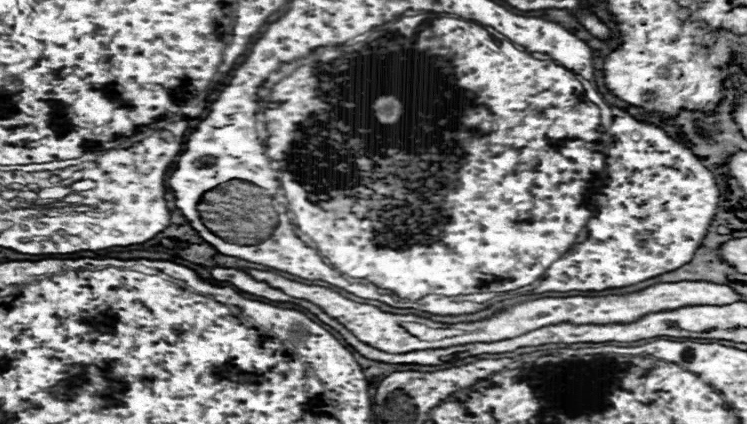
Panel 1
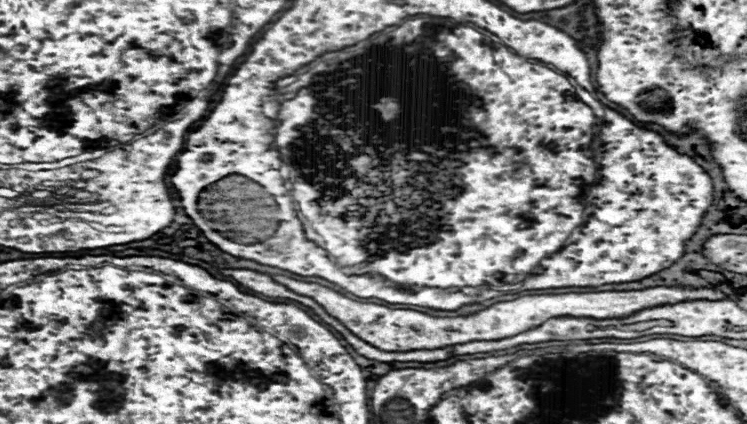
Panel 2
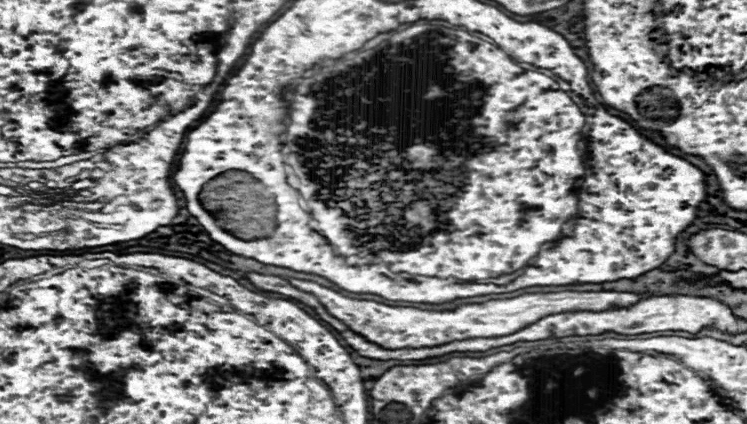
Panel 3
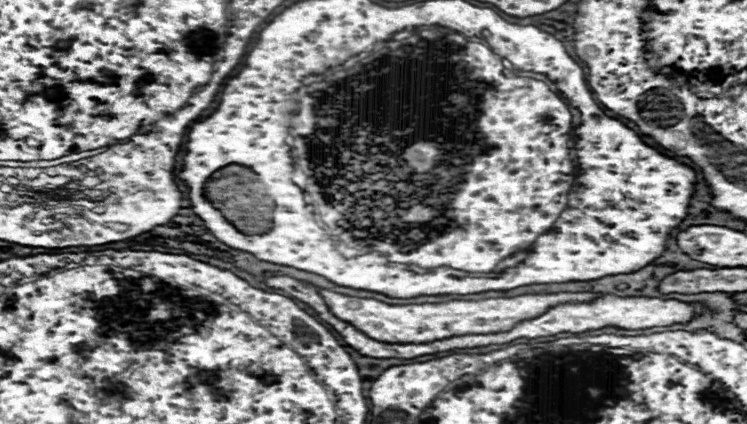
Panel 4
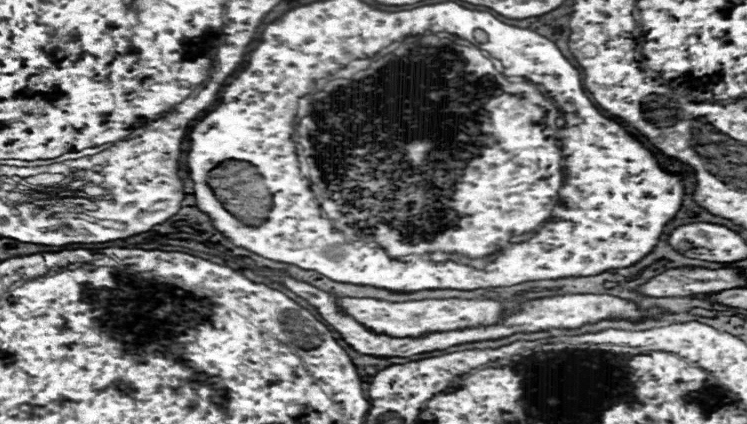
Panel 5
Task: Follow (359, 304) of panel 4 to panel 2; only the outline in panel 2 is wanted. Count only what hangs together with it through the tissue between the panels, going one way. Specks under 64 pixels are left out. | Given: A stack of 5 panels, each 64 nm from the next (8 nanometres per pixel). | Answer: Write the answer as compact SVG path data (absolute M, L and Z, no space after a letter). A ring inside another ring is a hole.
M272 276L278 284L290 288L292 292L298 292L300 296L310 296L330 316L346 324L354 336L360 340L366 340L374 344L376 348L382 348L386 352L406 352L406 350L434 350L454 344L466 344L474 340L498 340L498 338L510 338L518 332L526 332L526 328L536 328L538 324L544 324L546 320L554 316L574 316L574 318L596 318L596 320L608 320L610 316L632 316L634 312L640 312L642 308L658 306L658 304L678 304L682 300L728 300L728 296L722 290L714 288L690 288L690 286L654 286L646 290L632 290L632 292L590 292L590 294L544 294L544 296L522 296L512 302L498 302L478 314L470 316L458 316L458 318L434 318L422 312L414 310L390 310L386 306L378 304L364 304L350 300L342 296L340 292L334 292L320 284L300 282L288 276Z

